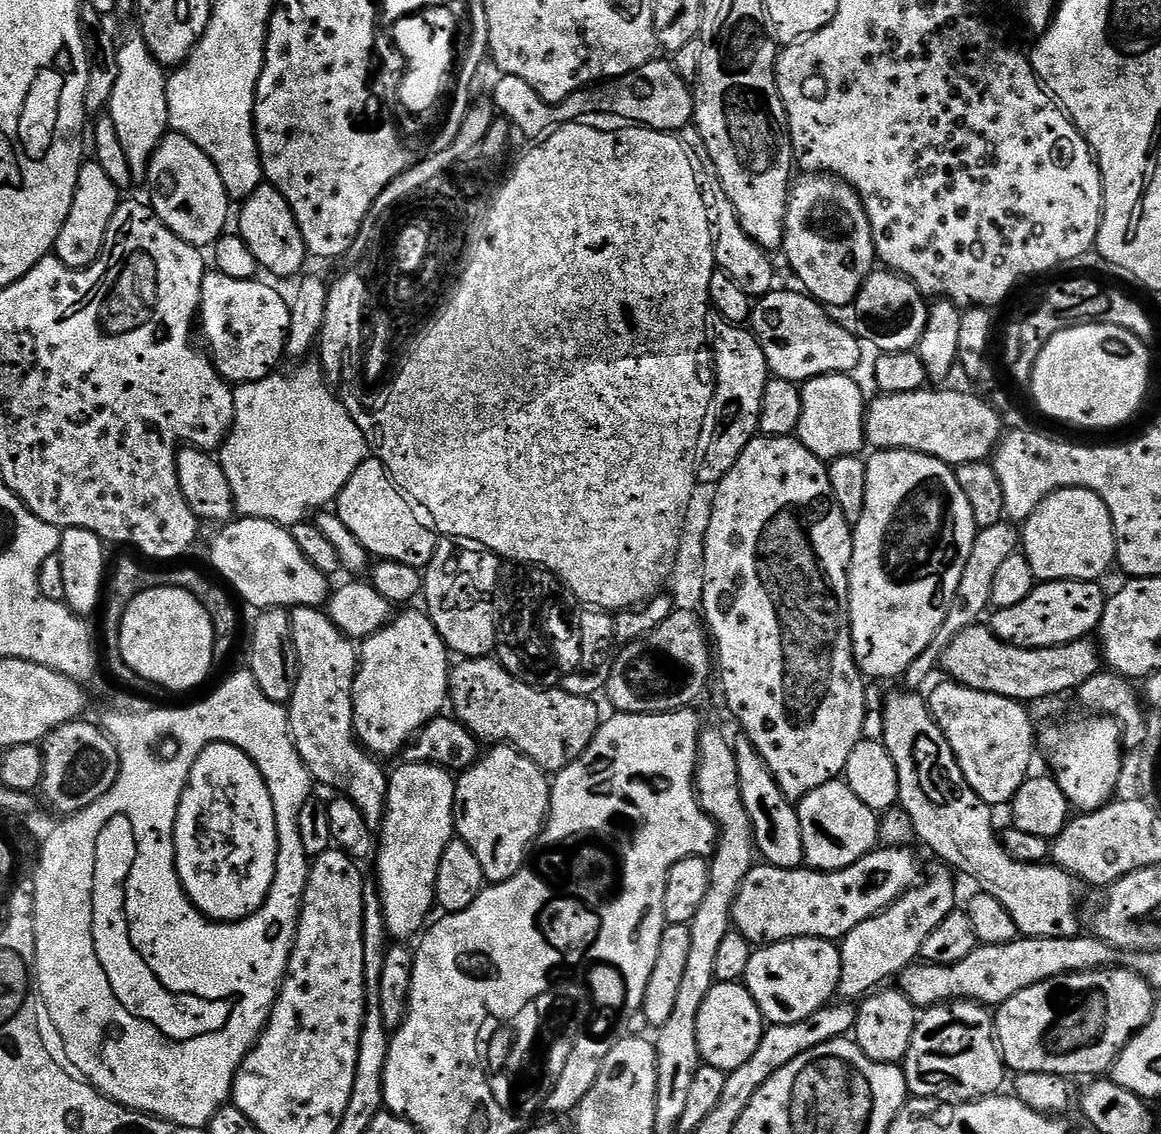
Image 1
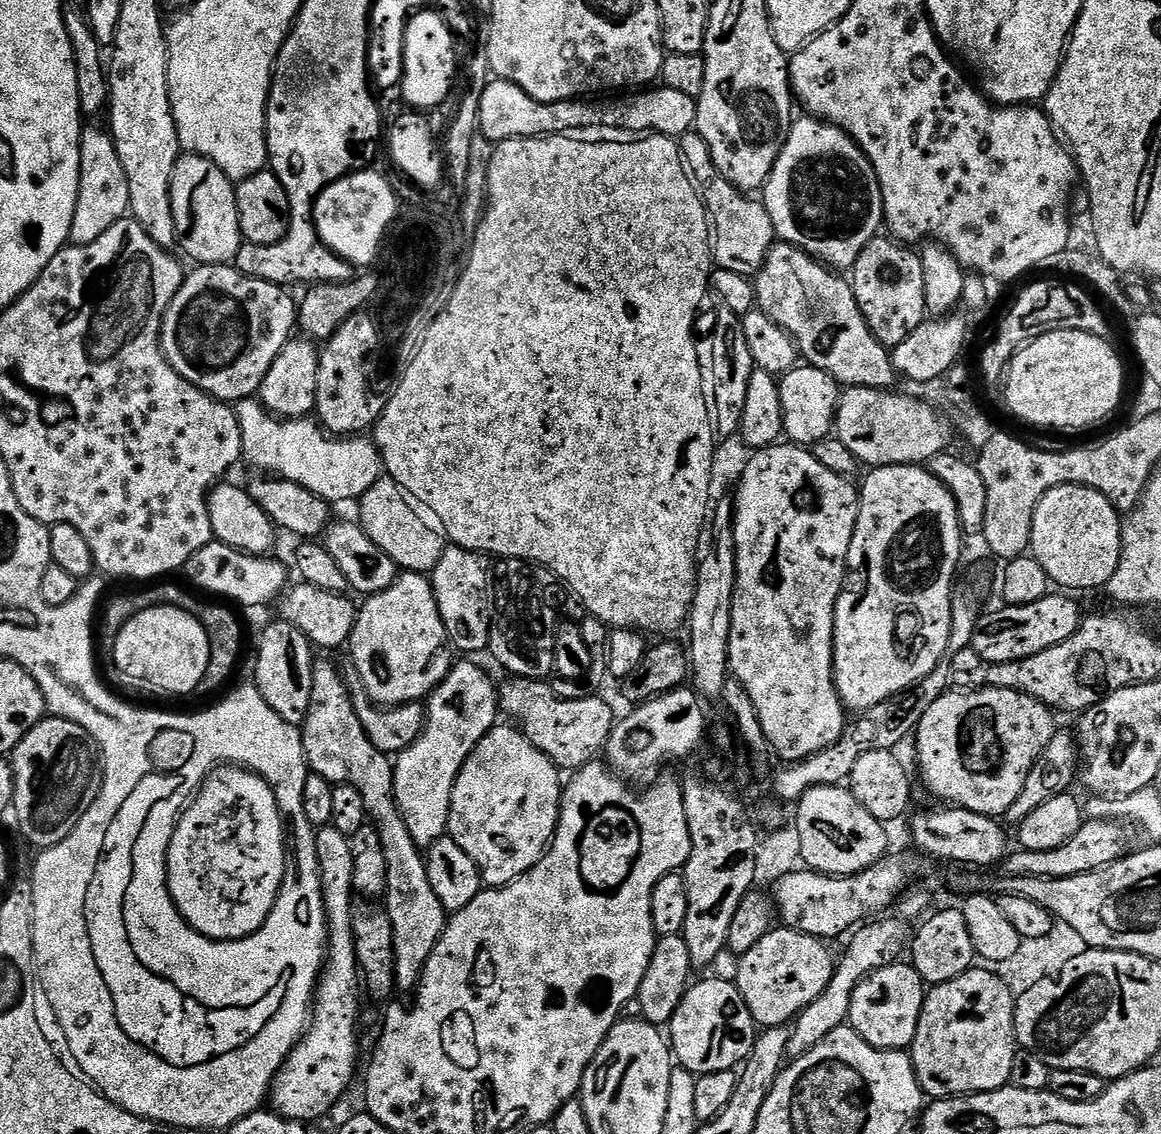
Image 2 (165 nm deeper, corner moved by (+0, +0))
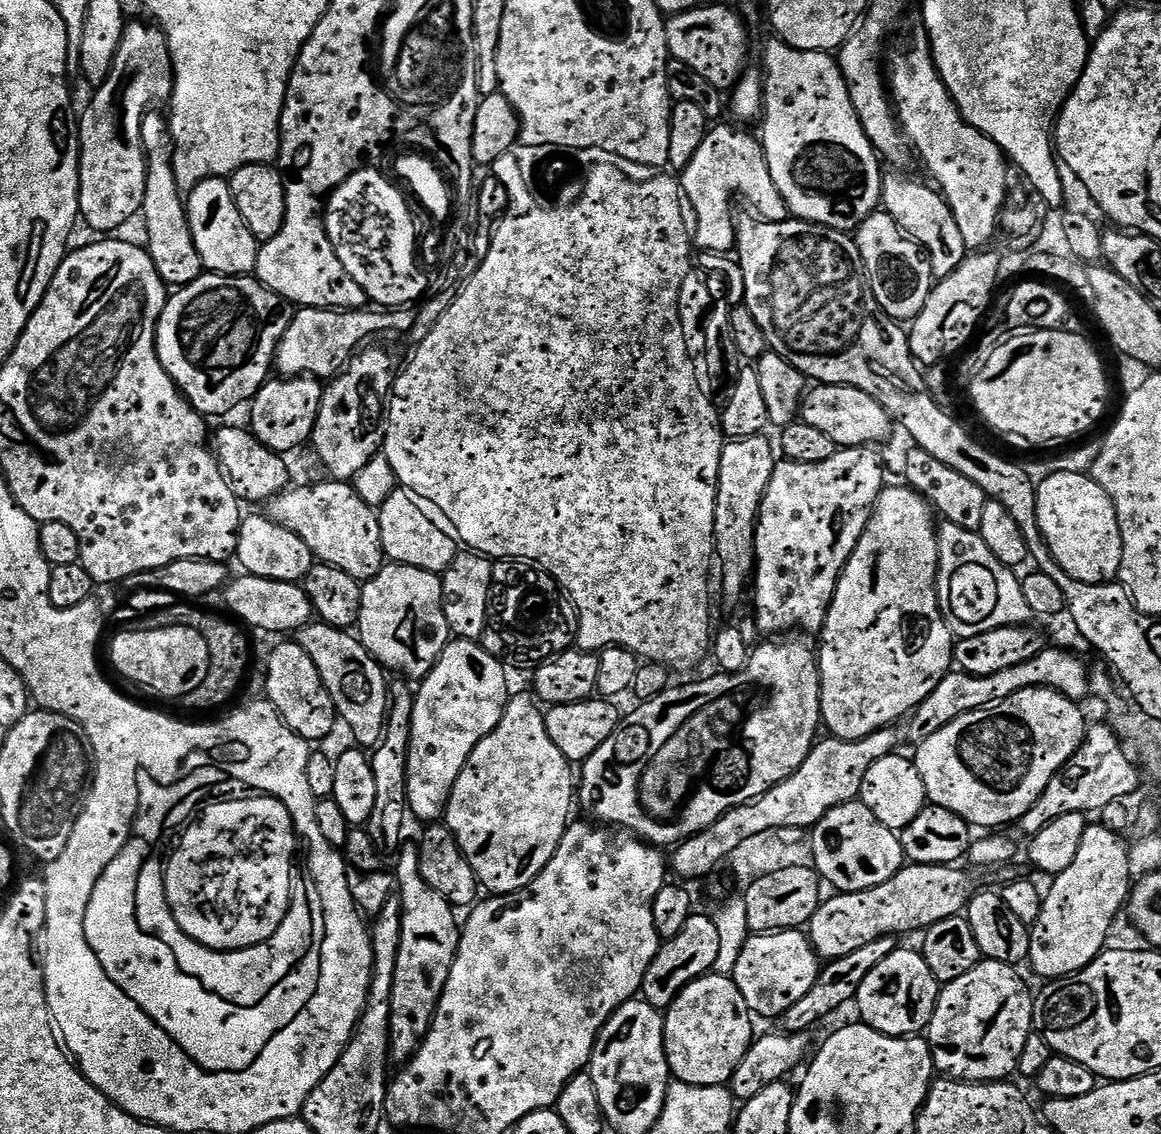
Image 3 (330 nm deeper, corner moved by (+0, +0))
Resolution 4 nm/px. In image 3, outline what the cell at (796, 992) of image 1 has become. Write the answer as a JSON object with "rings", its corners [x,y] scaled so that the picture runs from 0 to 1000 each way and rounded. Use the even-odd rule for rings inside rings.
{"rings":[[[692,821],[660,822],[645,825],[644,830],[639,834],[639,841],[636,841],[630,862],[634,865],[639,880],[643,880],[643,887],[648,893],[652,897],[671,898],[698,874],[707,853],[707,847]]]}

